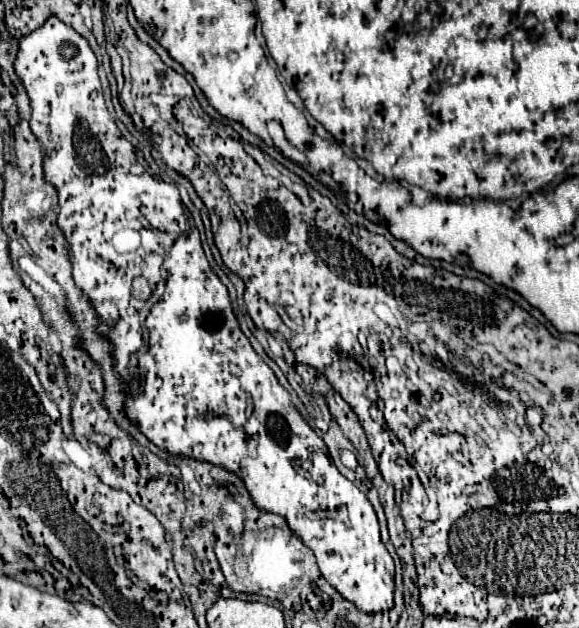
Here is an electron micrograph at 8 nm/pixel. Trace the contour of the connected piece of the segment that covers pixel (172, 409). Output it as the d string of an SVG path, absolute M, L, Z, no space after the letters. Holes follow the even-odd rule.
M50 16L42 28L20 40L16 74L30 96L30 128L42 144L46 180L50 180L58 190L58 226L72 248L74 282L94 302L94 308L102 318L98 330L110 334L110 340L116 344L116 372L132 384L138 384L138 390L130 392L126 402L128 418L132 418L140 426L142 434L158 448L164 448L170 454L206 460L238 474L254 504L260 510L284 516L292 532L312 548L322 576L362 612L382 612L392 608L394 560L380 542L378 518L370 500L338 472L332 458L328 458L328 448L322 438L318 438L308 422L298 414L290 394L280 386L274 372L242 334L232 312L228 290L206 260L198 228L184 214L178 188L158 180L148 172L146 164L146 172L142 176L130 174L130 166L138 162L138 154L136 148L120 134L106 110L96 56L88 42L74 28L66 26L56 16ZM66 44L76 44L78 54L64 58L62 48ZM122 230L134 230L140 234L140 246L136 250L124 254L116 252L112 240ZM136 276L144 276L150 282L152 296L148 300L136 300L130 294L130 284ZM250 404L254 408L248 416ZM250 436L260 436L260 444L256 444L252 456L248 448Z

